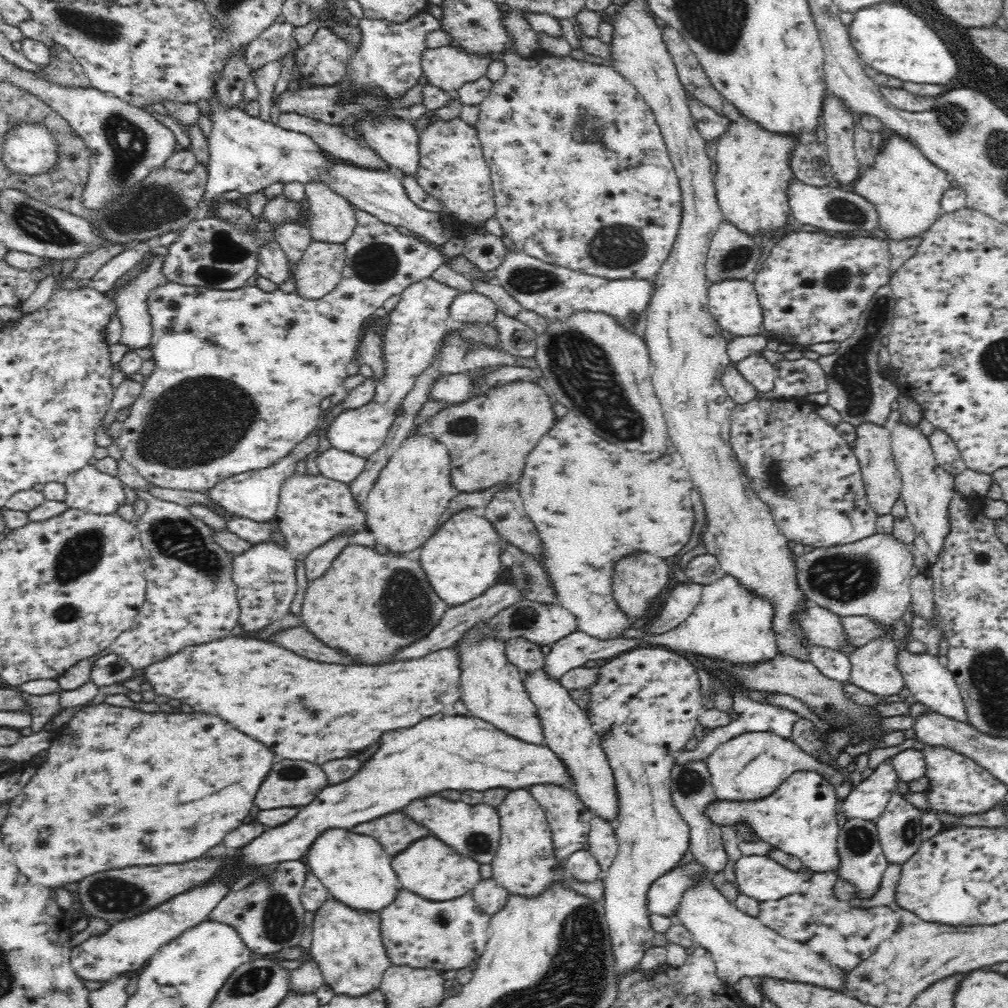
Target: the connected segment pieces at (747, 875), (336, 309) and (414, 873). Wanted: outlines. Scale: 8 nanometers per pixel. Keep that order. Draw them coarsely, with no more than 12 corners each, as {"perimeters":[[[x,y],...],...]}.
{"perimeters":[[[768,855],[734,862],[741,894],[762,902],[800,893],[816,873]],[[358,207],[323,297],[168,282],[116,440],[206,493],[304,442],[440,245]],[[434,835],[393,855],[404,889],[436,902],[471,894],[480,863]]]}

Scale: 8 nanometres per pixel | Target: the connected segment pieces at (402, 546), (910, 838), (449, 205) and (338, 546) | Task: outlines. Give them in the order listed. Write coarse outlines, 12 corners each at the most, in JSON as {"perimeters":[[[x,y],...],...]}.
{"perimeters":[[[406,437],[358,504],[389,554],[430,538],[459,493],[448,449]],[[894,792],[875,820],[888,862],[920,848],[922,814]],[[474,126],[419,134],[417,183],[456,226],[495,217]],[[344,533],[322,543],[304,558],[310,580],[322,576],[350,544]]]}

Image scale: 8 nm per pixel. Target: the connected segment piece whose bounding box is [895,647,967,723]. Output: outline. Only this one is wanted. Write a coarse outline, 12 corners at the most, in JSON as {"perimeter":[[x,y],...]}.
{"perimeter":[[900,647],[912,701],[966,723],[964,699],[938,657]]}

